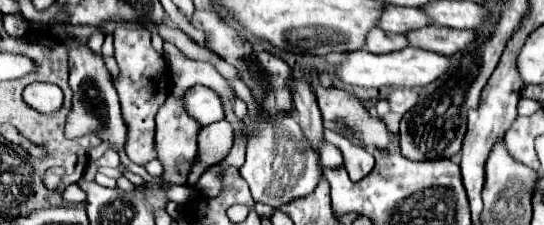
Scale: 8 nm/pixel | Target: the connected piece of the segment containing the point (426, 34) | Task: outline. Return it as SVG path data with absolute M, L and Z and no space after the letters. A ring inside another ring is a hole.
M422 27L406 33L406 39L410 47L420 47L450 57L456 51L462 51L474 39L474 31L448 27Z

